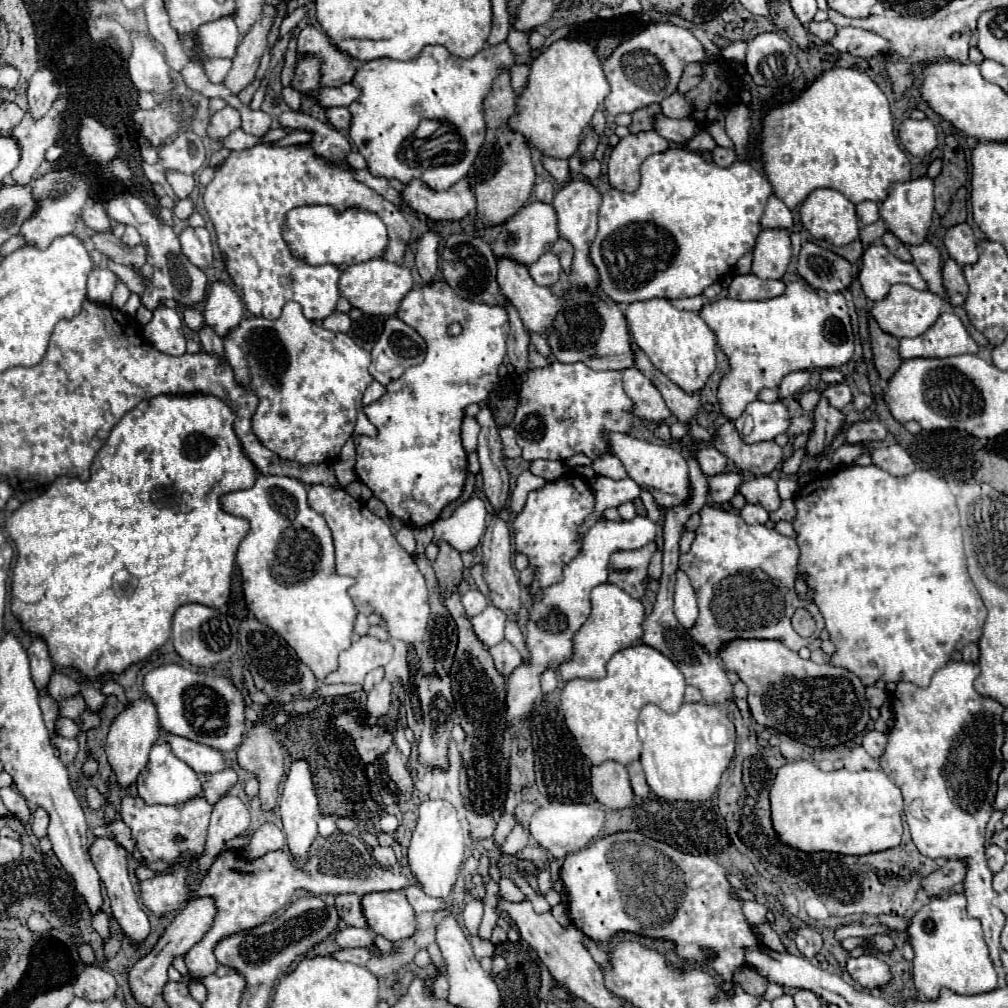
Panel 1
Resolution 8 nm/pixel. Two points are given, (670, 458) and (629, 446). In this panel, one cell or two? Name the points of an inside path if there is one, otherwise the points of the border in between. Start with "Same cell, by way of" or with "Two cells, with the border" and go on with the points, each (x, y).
Same cell, by way of (650, 453)

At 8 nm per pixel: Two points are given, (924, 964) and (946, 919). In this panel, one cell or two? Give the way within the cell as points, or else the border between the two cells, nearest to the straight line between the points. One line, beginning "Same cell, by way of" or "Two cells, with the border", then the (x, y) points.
Same cell, by way of (940, 942)

